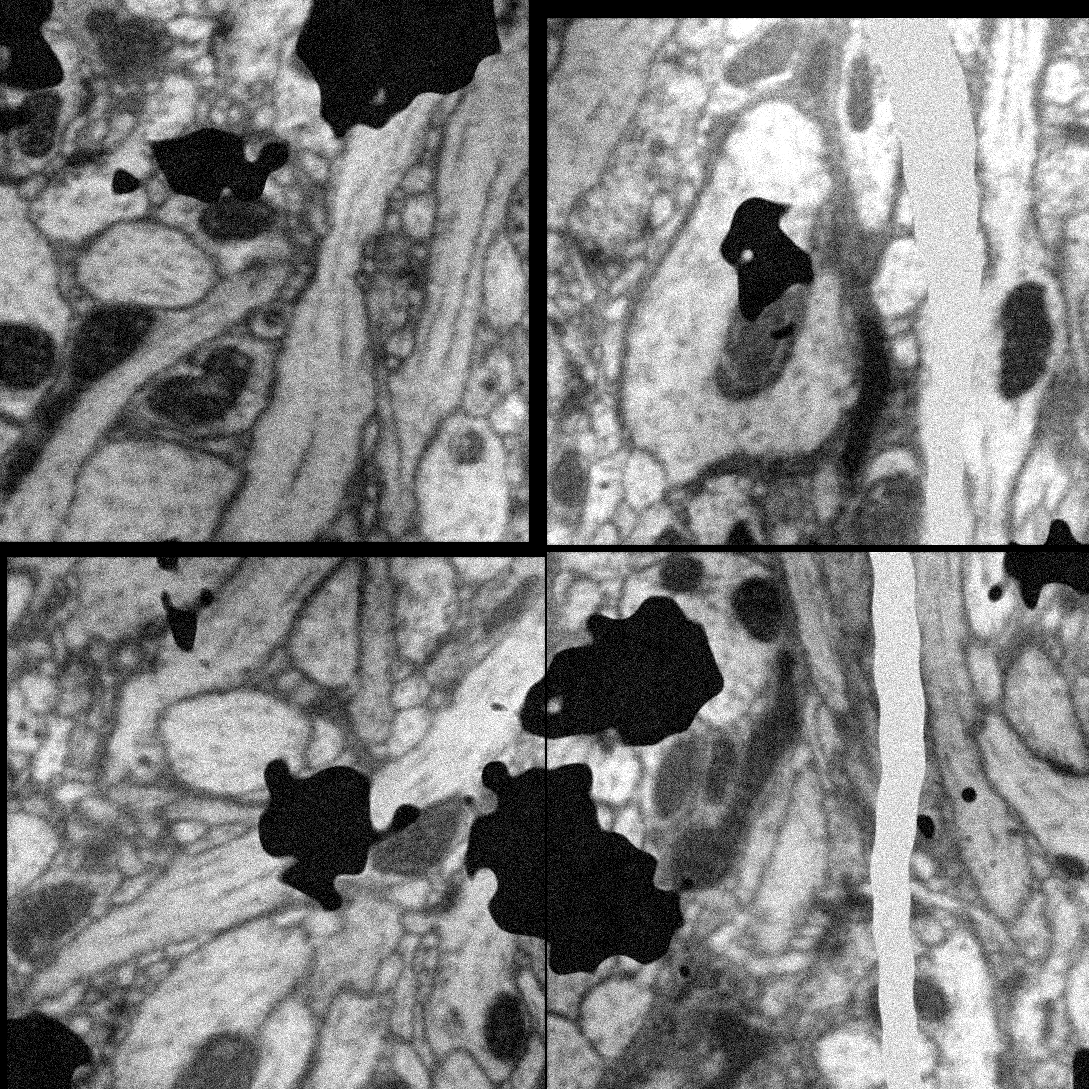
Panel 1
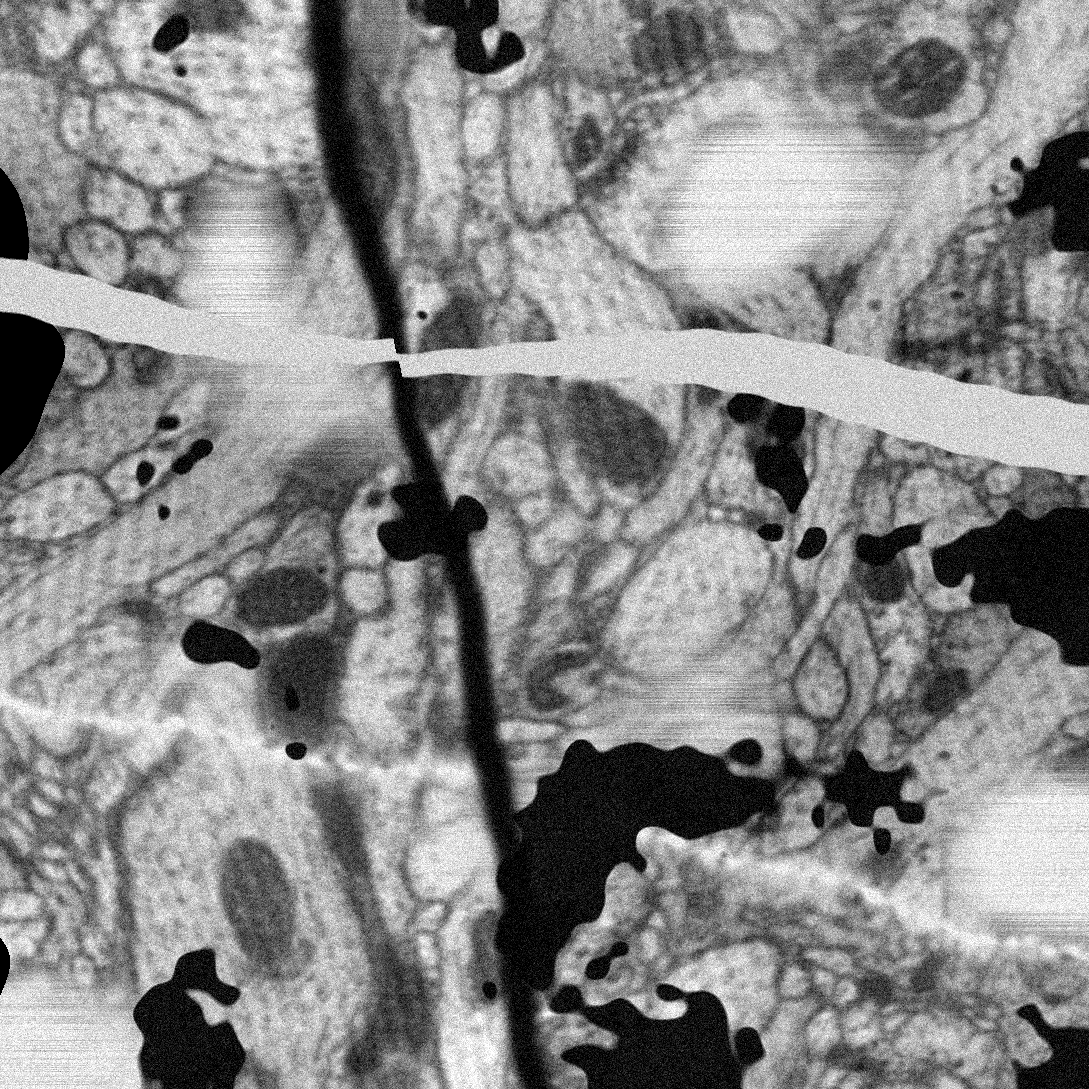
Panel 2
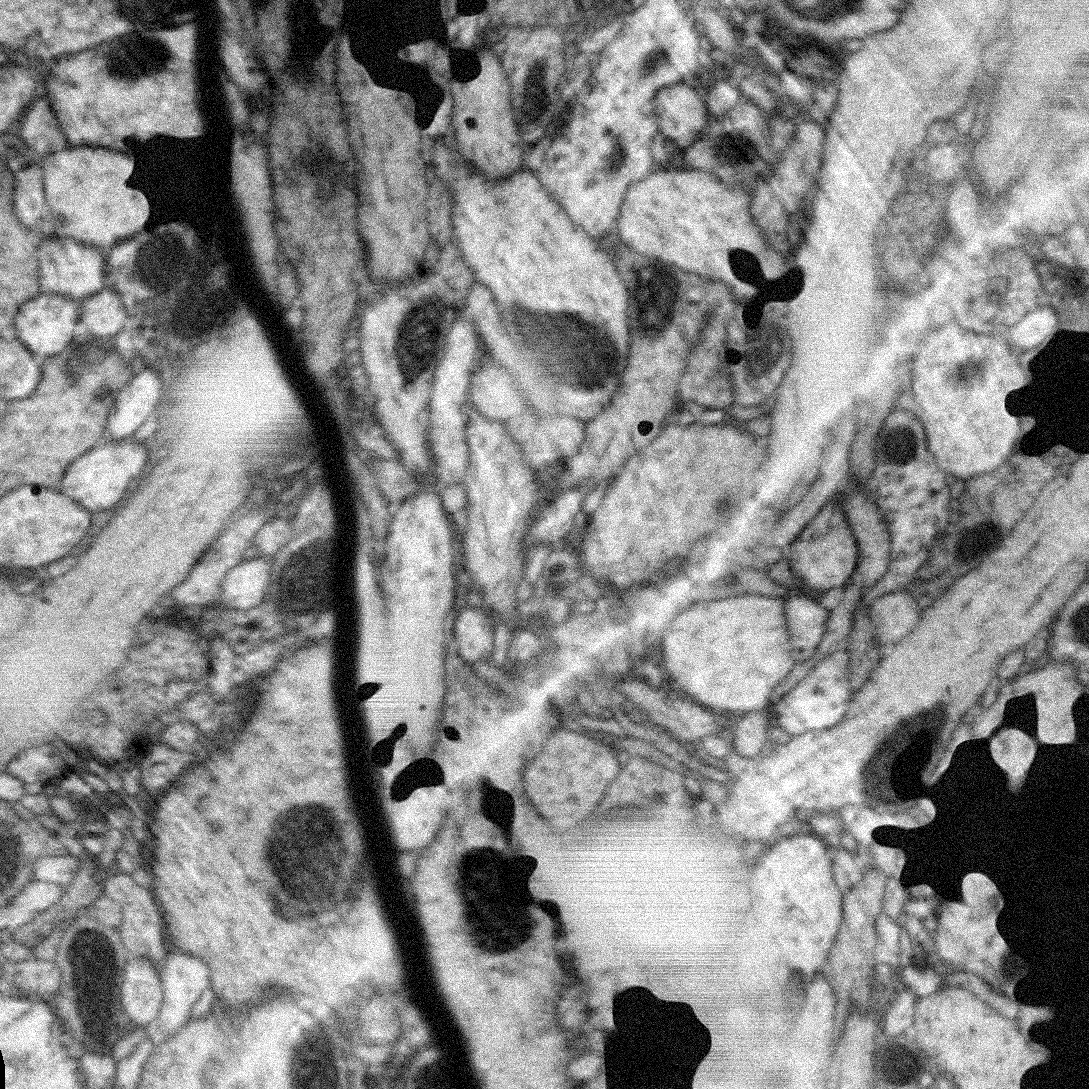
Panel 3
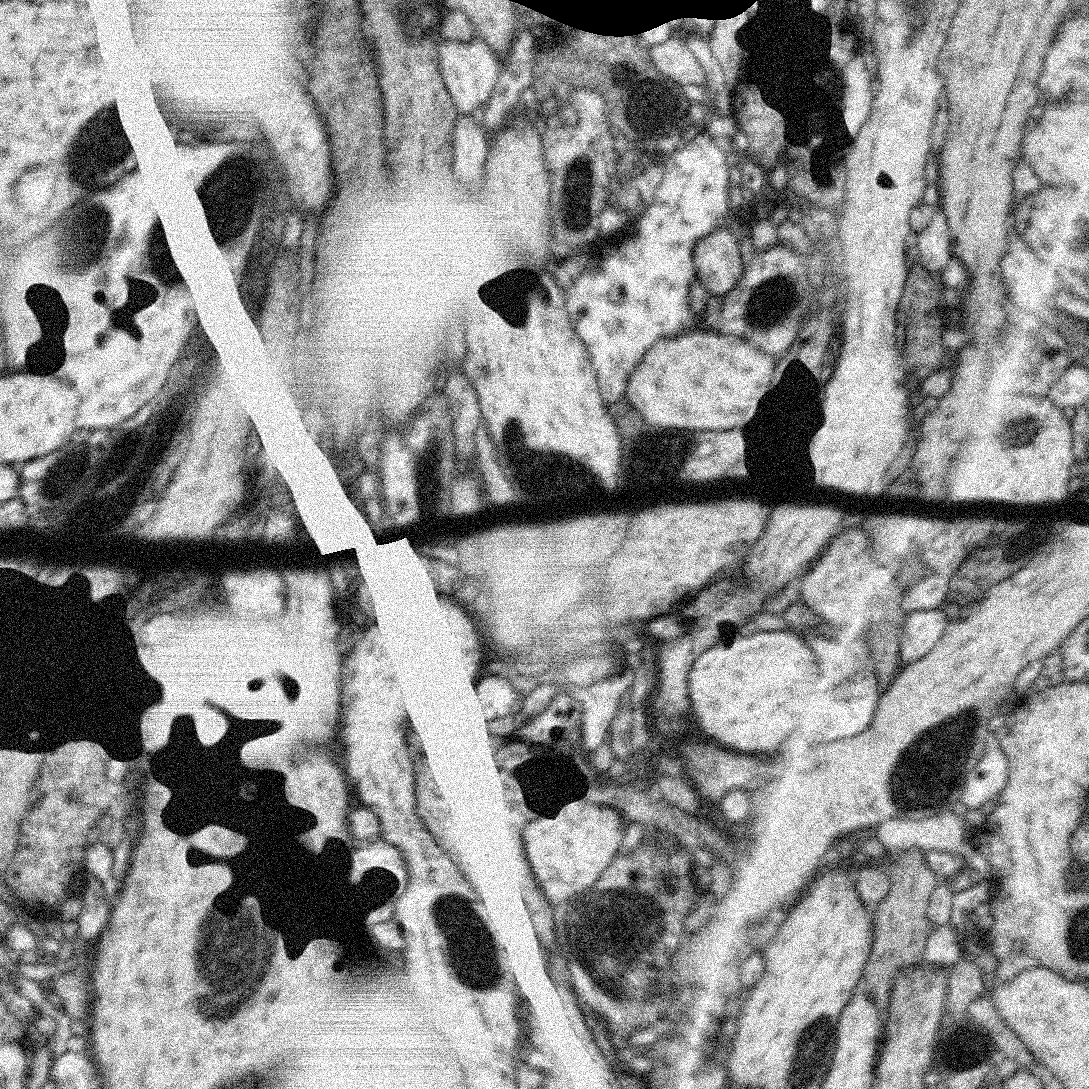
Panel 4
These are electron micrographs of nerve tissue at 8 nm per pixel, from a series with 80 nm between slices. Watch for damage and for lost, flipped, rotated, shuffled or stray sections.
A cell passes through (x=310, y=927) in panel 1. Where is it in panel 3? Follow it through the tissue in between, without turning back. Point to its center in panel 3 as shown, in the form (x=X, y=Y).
(x=846, y=874)

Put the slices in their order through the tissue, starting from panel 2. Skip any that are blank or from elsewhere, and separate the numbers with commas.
2, 3, 4, 1

